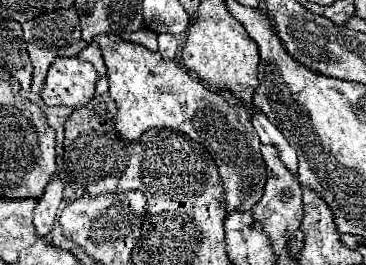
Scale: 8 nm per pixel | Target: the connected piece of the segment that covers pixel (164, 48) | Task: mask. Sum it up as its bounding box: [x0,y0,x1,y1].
[158,33,178,59]

